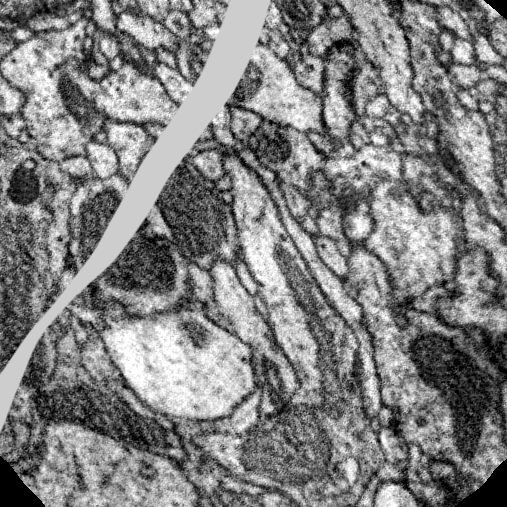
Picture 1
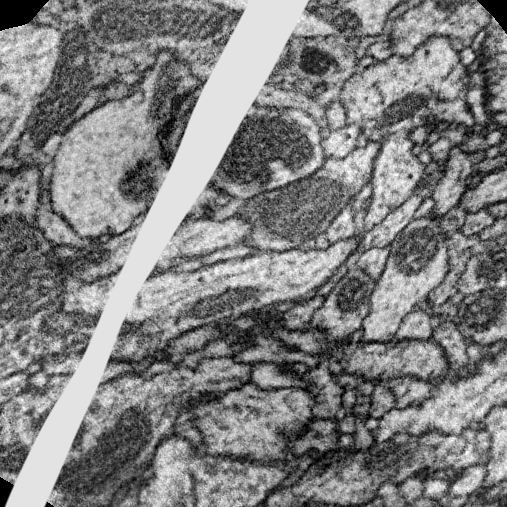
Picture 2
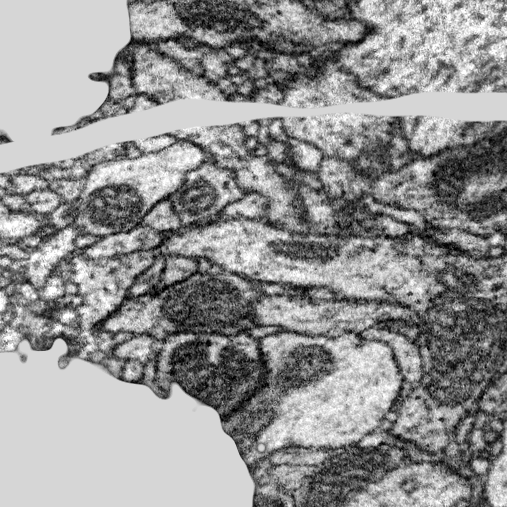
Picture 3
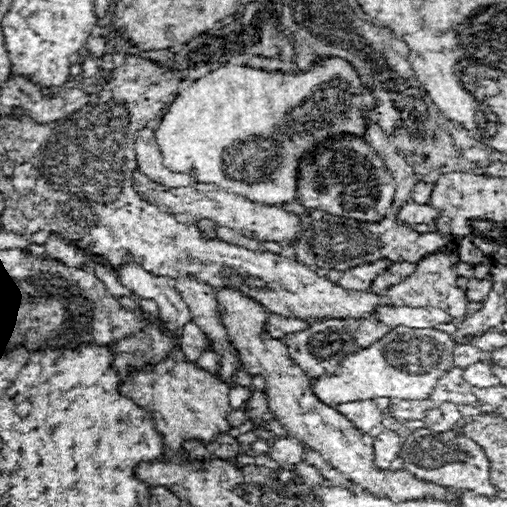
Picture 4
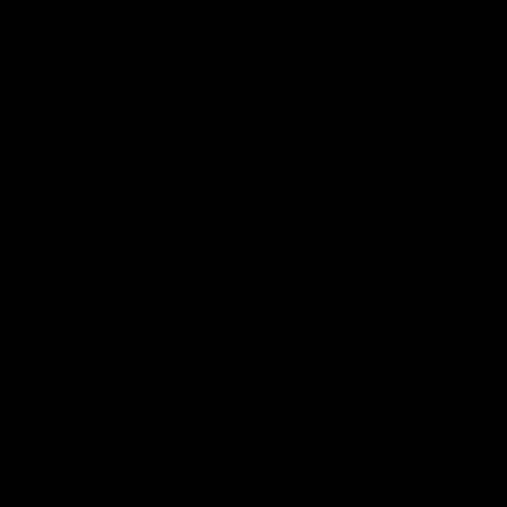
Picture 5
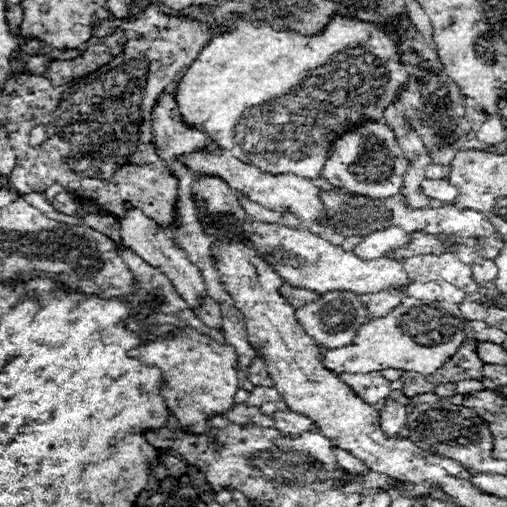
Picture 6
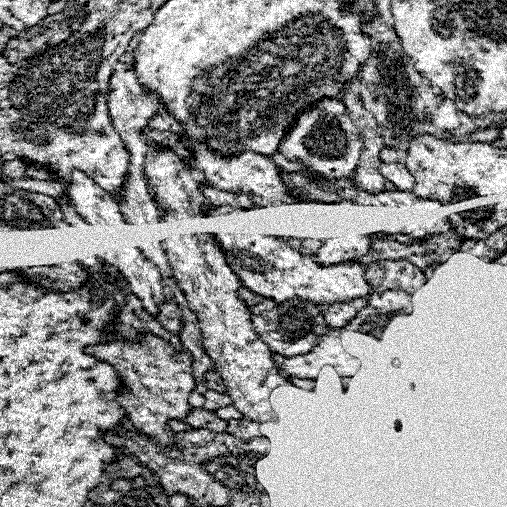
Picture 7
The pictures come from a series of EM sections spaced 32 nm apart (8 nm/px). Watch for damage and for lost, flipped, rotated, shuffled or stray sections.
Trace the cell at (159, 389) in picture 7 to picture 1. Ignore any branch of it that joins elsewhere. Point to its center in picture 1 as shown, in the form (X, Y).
(416, 246)

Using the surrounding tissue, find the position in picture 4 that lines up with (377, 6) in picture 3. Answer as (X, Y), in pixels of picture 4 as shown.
(115, 488)

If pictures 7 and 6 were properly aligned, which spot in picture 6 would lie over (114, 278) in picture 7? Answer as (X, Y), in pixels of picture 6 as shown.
(159, 281)

